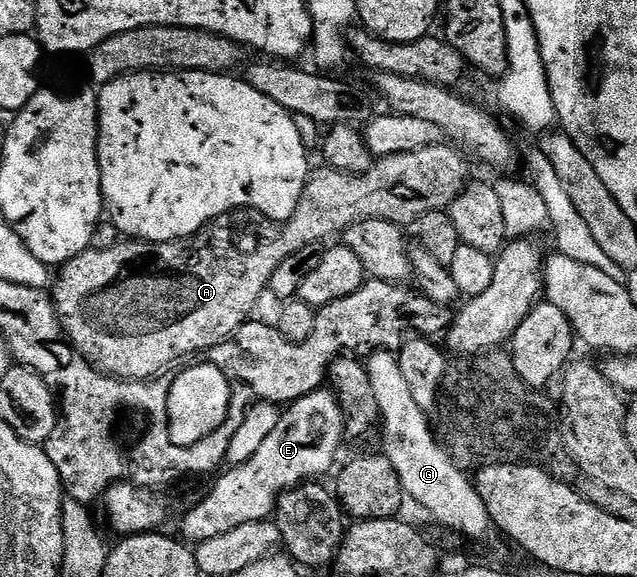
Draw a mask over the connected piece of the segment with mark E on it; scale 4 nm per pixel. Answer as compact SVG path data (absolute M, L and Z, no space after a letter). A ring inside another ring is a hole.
M320 388L304 398L298 398L282 411L277 428L262 441L261 448L251 459L224 469L214 479L215 487L184 516L182 537L188 543L198 544L224 535L241 524L270 519L286 490L322 479L322 474L336 469L335 457L343 440L343 409L330 389Z

